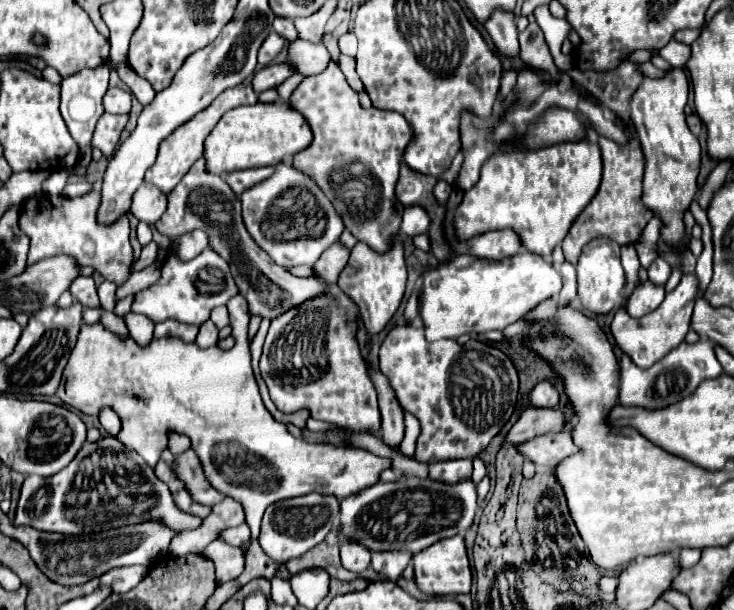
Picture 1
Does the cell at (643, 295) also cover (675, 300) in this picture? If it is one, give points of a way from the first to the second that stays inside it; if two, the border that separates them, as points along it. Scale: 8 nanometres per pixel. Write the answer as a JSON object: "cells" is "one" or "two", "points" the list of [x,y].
{"cells":"two","points":[[622,304],[625,307],[626,313],[630,317],[639,319],[655,311],[664,301],[667,292]]}

